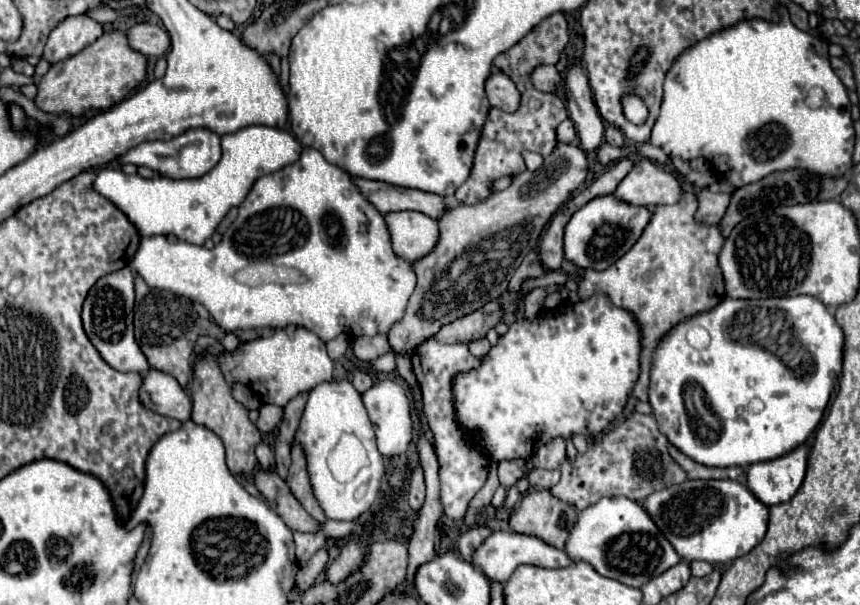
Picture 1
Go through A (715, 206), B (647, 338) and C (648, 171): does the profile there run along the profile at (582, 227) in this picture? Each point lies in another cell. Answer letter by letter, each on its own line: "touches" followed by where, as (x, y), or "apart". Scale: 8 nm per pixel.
A: apart
B: touches (625, 253)
C: touches (631, 203)

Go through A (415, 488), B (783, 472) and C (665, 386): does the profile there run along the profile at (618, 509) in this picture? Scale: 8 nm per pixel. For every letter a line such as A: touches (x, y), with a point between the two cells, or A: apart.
A: apart
B: apart
C: apart

